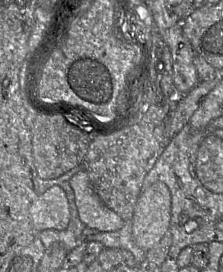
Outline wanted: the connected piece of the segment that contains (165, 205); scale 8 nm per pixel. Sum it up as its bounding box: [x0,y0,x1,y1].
[132,181,171,252]

